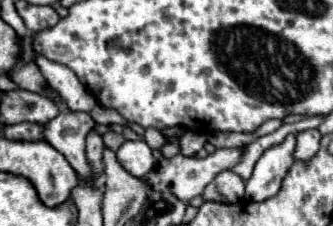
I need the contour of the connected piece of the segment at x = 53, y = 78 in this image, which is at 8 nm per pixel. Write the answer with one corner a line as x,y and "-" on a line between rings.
34,56
34,62
38,64
40,72
48,80
48,84
58,90
60,98
64,100
64,104
70,110
90,112
96,106
96,98
92,96
92,92
86,86
80,84
80,80
76,78
76,74
72,70
68,70
62,64
40,58
40,56

